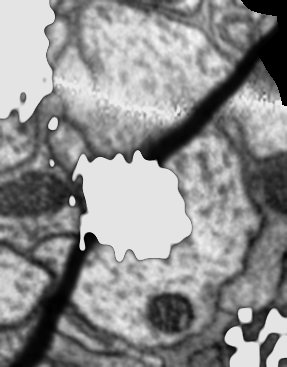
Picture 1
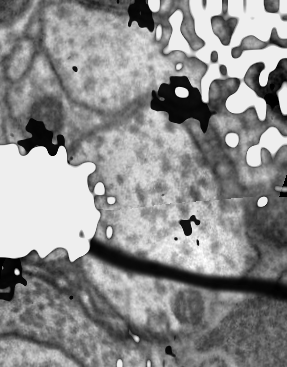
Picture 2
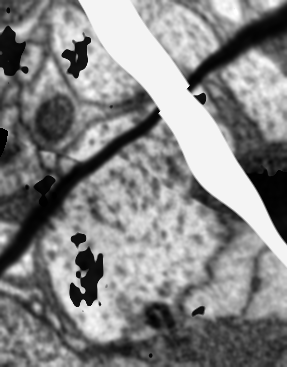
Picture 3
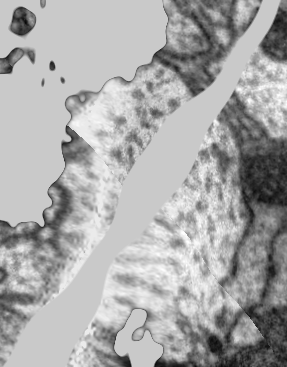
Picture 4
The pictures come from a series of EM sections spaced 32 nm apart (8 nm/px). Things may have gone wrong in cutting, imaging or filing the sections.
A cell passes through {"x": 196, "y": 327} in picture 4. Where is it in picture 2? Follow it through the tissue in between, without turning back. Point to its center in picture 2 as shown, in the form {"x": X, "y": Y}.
{"x": 160, "y": 240}

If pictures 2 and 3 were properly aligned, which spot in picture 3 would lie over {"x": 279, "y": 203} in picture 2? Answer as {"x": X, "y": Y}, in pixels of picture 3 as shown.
{"x": 270, "y": 162}

